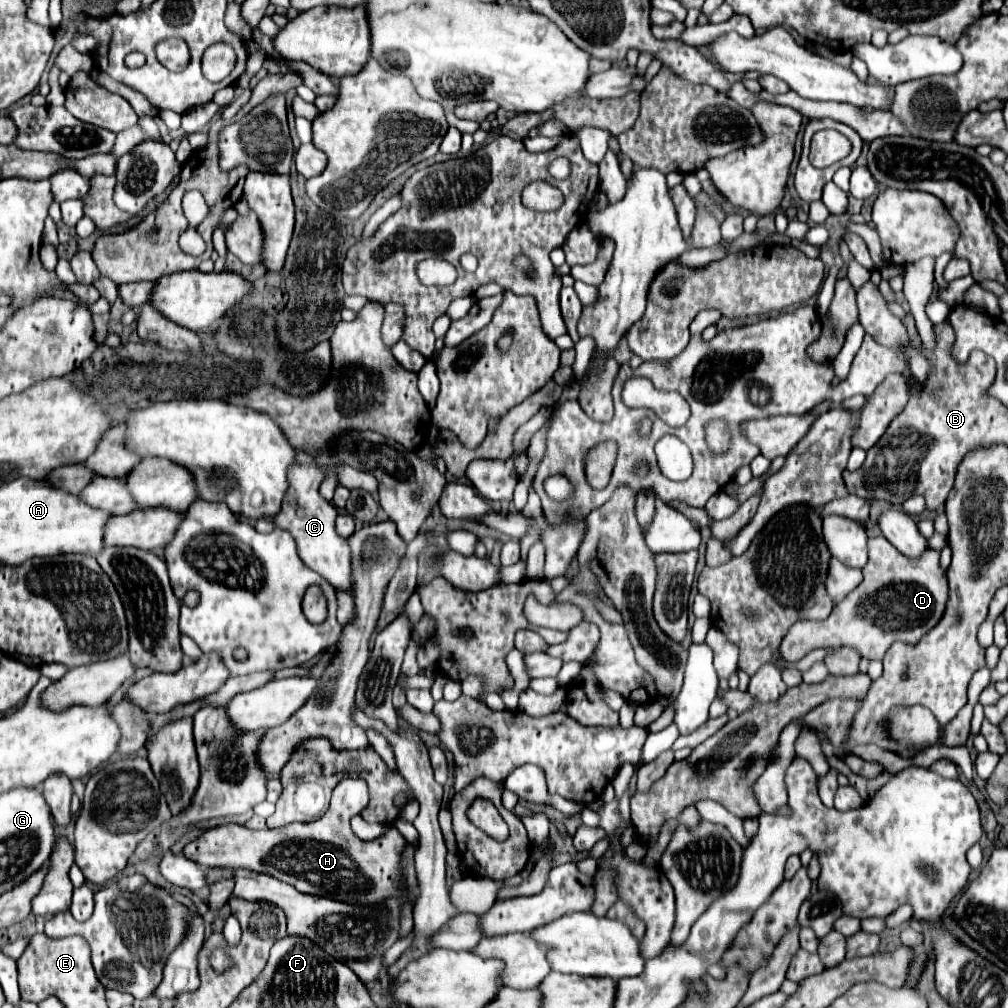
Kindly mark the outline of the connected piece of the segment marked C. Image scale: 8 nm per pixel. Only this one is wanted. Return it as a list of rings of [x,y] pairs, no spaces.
[[[293,463],[289,467],[289,491],[285,493],[285,503],[281,503],[281,511],[273,517],[273,523],[293,535],[297,541],[297,551],[303,563],[317,571],[331,585],[349,591],[351,589],[351,557],[349,545],[335,531],[337,509],[319,495],[319,485],[325,479],[329,467],[321,467],[317,463]]]

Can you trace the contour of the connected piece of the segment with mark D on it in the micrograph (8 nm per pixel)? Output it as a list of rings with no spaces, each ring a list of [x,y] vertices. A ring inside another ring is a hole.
[[[883,535],[871,537],[869,539],[869,561],[861,569],[863,581],[841,601],[833,607],[831,615],[823,621],[797,621],[787,637],[781,643],[781,655],[789,663],[797,663],[801,657],[805,657],[809,651],[817,647],[853,647],[857,649],[863,657],[869,659],[883,659],[885,651],[895,643],[917,643],[929,629],[937,625],[945,611],[947,603],[947,575],[939,567],[939,553],[929,549],[925,551],[919,559],[911,559],[901,555]]]

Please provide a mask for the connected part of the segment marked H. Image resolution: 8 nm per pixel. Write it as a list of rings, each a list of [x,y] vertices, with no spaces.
[[[345,777],[337,783],[331,795],[331,805],[327,813],[311,823],[291,823],[281,829],[263,829],[263,831],[253,831],[241,825],[225,825],[217,827],[211,831],[205,831],[197,841],[187,843],[183,847],[183,855],[187,859],[193,859],[197,865],[211,869],[211,867],[245,867],[251,871],[267,873],[279,881],[285,881],[293,885],[301,893],[311,893],[311,895],[321,895],[321,897],[331,897],[337,901],[345,903],[361,903],[361,905],[377,905],[389,895],[397,893],[397,887],[403,883],[401,871],[399,871],[399,861],[401,861],[401,851],[405,847],[405,839],[399,831],[389,831],[383,833],[381,837],[373,841],[363,841],[359,839],[351,827],[349,819],[351,815],[359,815],[369,802],[369,791],[366,781],[363,779],[353,779]]]

